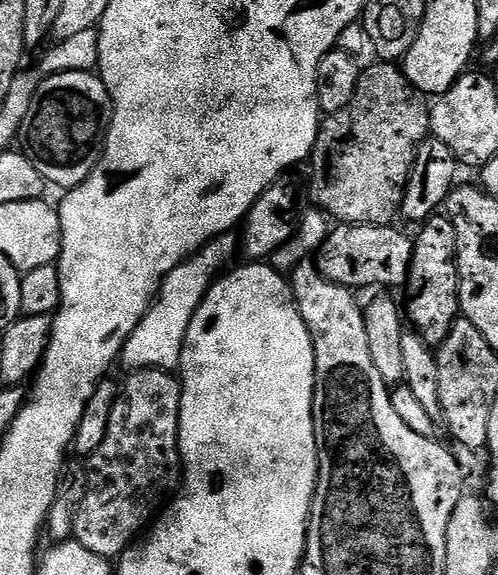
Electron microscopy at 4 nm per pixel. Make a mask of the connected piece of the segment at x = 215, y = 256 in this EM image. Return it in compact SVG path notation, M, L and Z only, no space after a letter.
M227 231L216 237L214 241L207 242L198 253L188 257L186 261L179 263L179 267L171 270L163 279L161 289L153 304L149 306L149 310L146 311L145 317L121 348L120 364L125 364L129 371L143 369L176 370L181 363L187 331L191 327L191 319L195 319L195 311L199 311L207 291L212 287L213 282L222 276L226 266L230 264L228 261L233 256L238 256L238 253L238 234Z

